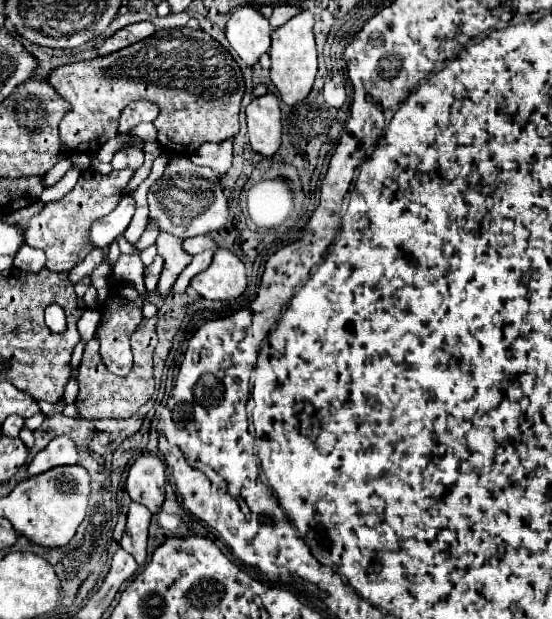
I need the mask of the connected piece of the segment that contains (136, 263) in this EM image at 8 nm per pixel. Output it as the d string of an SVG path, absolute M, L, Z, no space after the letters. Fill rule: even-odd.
M121 254L119 260L113 266L113 277L120 281L121 278L128 278L137 286L139 294L145 294L145 286L143 286L144 264L140 256L125 256Z

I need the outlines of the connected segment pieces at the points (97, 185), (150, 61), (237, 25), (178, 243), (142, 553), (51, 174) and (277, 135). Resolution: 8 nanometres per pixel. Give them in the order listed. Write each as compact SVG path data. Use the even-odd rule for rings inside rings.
M85 170L75 184L75 188L63 196L57 202L45 204L43 212L33 216L27 228L27 244L33 248L39 248L47 254L47 268L53 272L67 272L75 264L79 264L91 250L93 246L89 244L89 224L93 220L99 220L113 212L117 208L121 196L125 194L125 188L133 176L133 170L113 170L111 174L103 176L97 170Z
M189 28L157 30L153 36L121 48L109 56L97 56L85 62L73 62L49 72L47 84L69 102L71 110L59 124L59 138L69 150L95 152L107 140L117 136L119 114L133 100L149 100L159 106L161 114L155 118L159 130L157 142L171 154L193 154L203 142L229 140L239 132L239 106L245 92L209 92L209 84L229 84L233 88L233 76L209 76L209 34Z
M253 6L237 8L227 22L225 34L233 50L247 66L253 66L271 46L269 20Z
M161 232L155 246L157 246L159 254L165 260L157 292L161 292L161 296L167 296L169 288L173 286L173 280L177 280L181 270L189 264L191 256L183 250L183 240L173 236L173 234L169 234L169 232Z
M131 502L129 512L127 512L127 528L123 532L121 546L135 558L139 566L143 566L147 558L149 522L151 522L151 512L145 506Z
M63 158L60 160L45 176L43 177L43 183L45 187L51 187L56 184L65 174L71 169L72 164L69 158Z
M275 94L255 98L247 108L247 128L251 148L263 156L273 156L281 144L281 108Z

